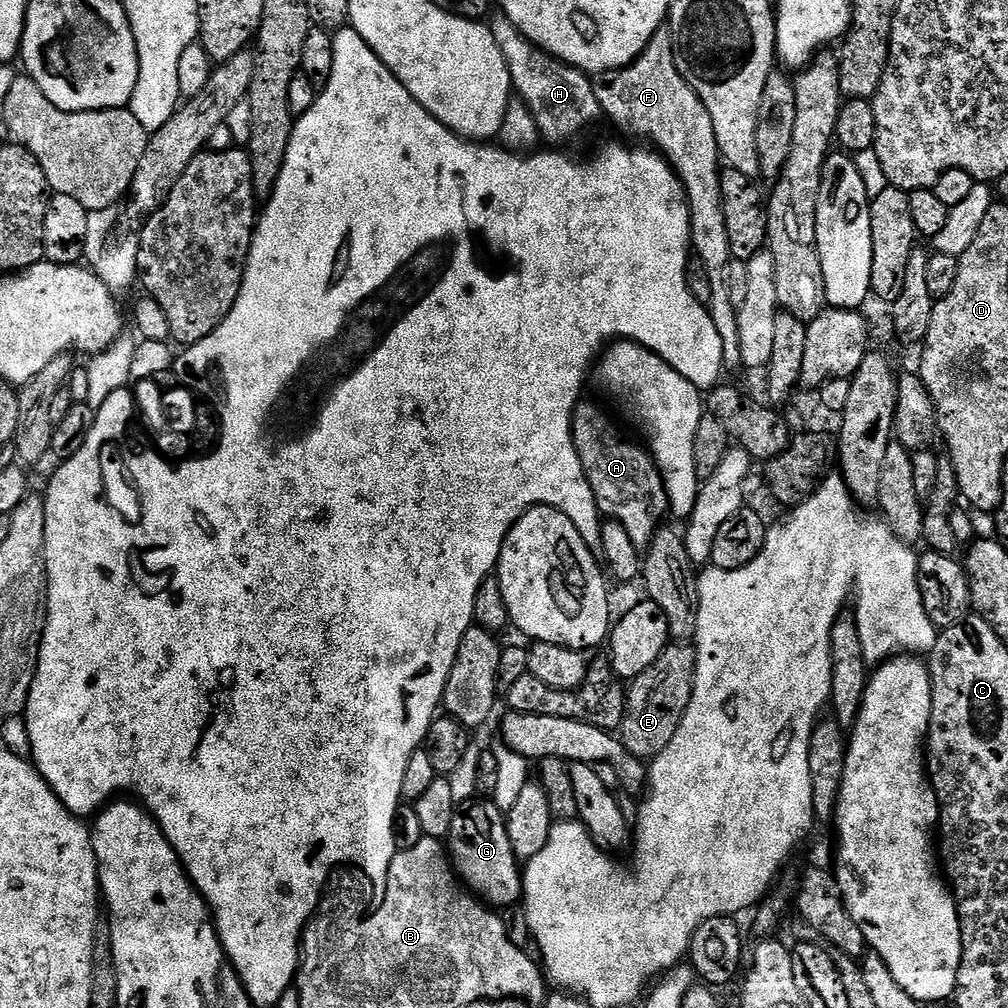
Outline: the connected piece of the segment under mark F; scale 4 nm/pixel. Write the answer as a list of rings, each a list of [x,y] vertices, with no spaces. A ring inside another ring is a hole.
[[[661,30],[654,34],[654,38],[650,38],[650,42],[646,46],[646,50],[642,50],[642,54],[630,66],[619,68],[617,72],[601,72],[592,80],[592,89],[596,95],[596,101],[600,107],[601,113],[605,117],[609,116],[618,127],[624,132],[629,132],[632,136],[641,136],[655,151],[659,152],[661,156],[667,160],[668,165],[676,172],[680,184],[684,187],[684,196],[688,200],[688,214],[690,216],[690,234],[692,235],[690,241],[691,251],[694,253],[695,259],[702,262],[702,266],[706,266],[706,274],[710,274],[710,303],[706,305],[708,309],[708,316],[714,322],[714,330],[718,332],[718,338],[722,338],[722,354],[724,355],[725,369],[731,368],[739,369],[742,365],[742,352],[740,350],[740,343],[738,342],[738,318],[736,317],[738,309],[732,305],[728,300],[726,294],[726,282],[724,281],[724,271],[726,266],[731,262],[732,255],[730,254],[730,238],[726,234],[726,216],[722,214],[722,192],[720,186],[720,174],[722,171],[722,161],[720,158],[720,151],[718,150],[718,138],[714,138],[714,124],[710,122],[710,114],[706,114],[706,106],[702,106],[702,102],[698,98],[698,94],[694,94],[694,90],[686,82],[686,78],[682,78],[682,74],[678,74],[678,70],[674,66],[674,50],[672,49],[672,34],[671,31]]]

